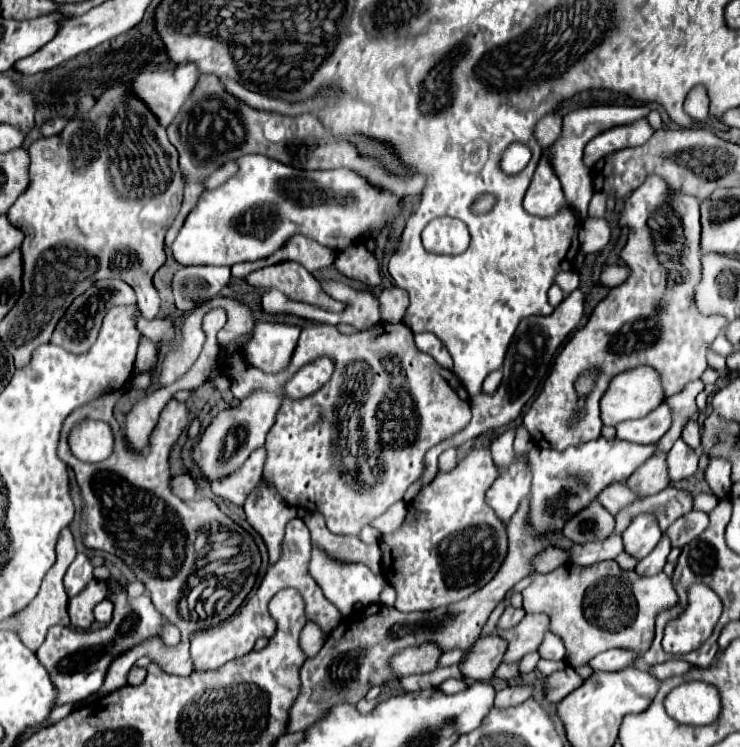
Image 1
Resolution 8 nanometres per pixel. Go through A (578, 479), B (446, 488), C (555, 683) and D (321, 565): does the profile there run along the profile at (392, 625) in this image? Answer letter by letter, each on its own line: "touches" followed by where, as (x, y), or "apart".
A: touches (528, 527)
B: touches (468, 595)
C: apart
D: touches (371, 604)

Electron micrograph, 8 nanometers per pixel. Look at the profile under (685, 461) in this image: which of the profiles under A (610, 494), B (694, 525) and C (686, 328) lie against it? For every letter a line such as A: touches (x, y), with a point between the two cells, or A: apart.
A: apart
B: apart
C: apart

